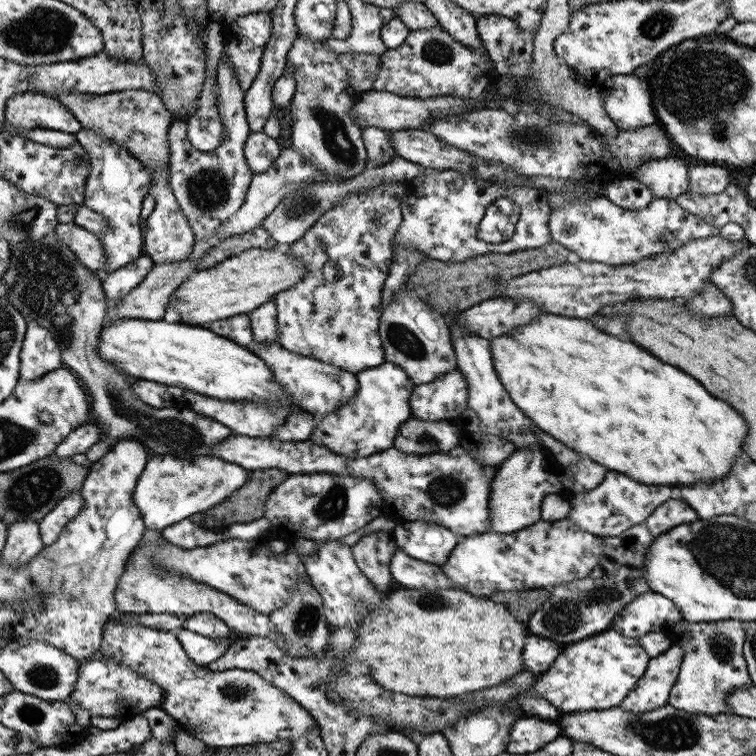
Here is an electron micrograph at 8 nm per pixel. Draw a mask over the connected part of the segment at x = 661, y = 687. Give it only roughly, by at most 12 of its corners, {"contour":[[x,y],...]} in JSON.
{"contour":[[676,642],[650,657],[619,705],[633,713],[666,705],[678,678]]}

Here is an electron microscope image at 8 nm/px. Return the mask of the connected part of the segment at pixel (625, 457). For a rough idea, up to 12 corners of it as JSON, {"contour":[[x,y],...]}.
{"contour":[[588,318],[491,338],[536,426],[648,486],[724,478],[746,422]]}

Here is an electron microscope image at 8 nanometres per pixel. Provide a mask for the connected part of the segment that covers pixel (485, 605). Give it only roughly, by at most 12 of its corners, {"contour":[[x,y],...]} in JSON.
{"contour":[[402,588],[356,656],[386,690],[450,698],[522,670],[528,630],[460,588]]}

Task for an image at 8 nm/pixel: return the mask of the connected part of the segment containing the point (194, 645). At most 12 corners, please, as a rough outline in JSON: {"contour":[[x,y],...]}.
{"contour":[[184,628],[175,631],[184,652],[207,667],[236,638],[208,638]]}

